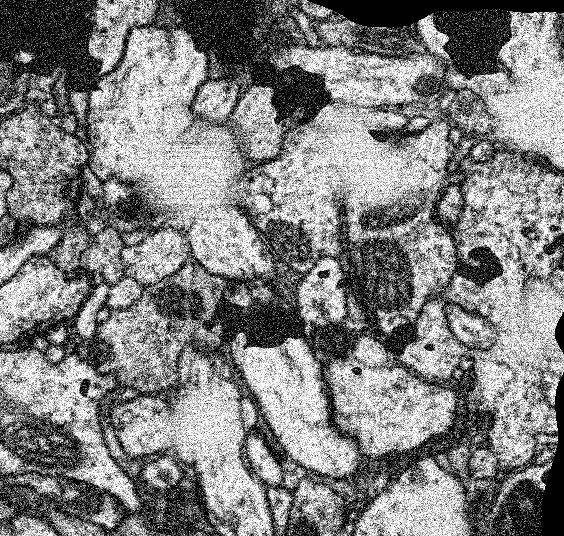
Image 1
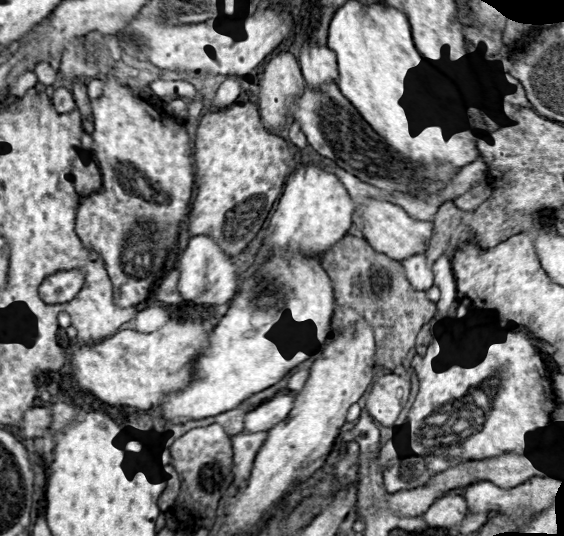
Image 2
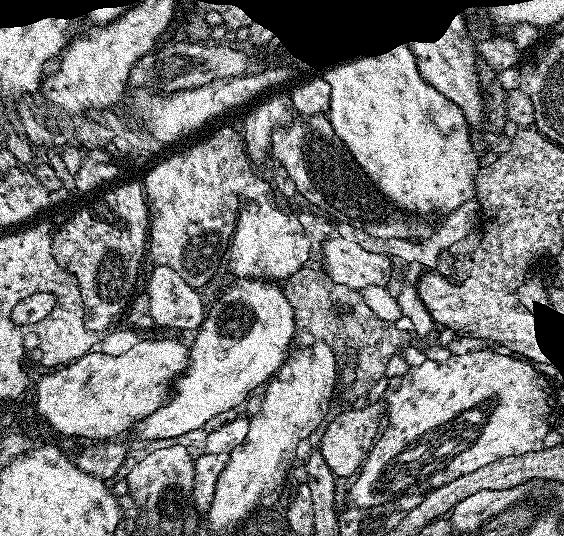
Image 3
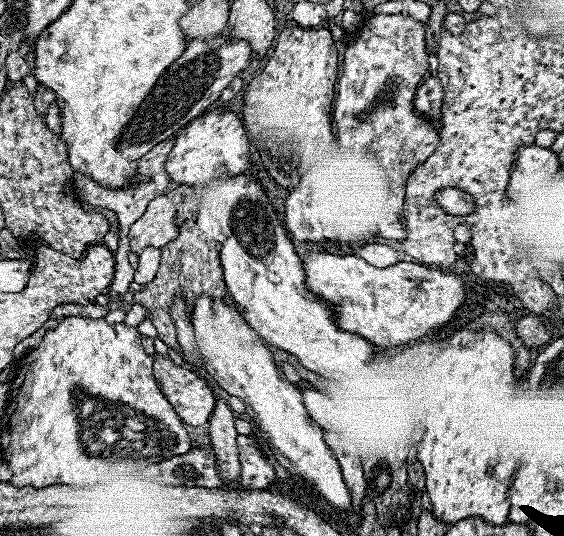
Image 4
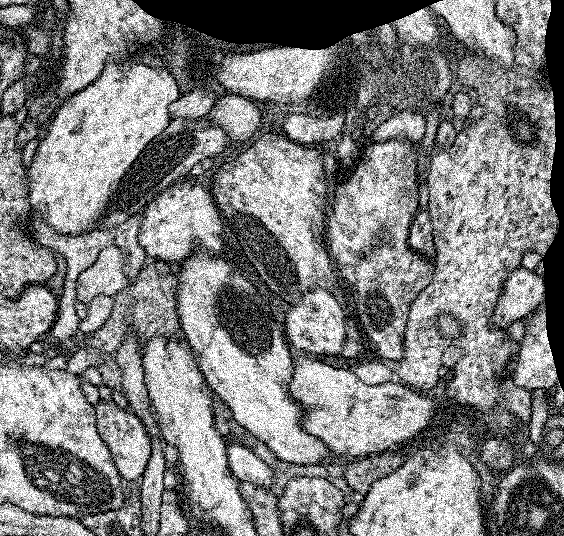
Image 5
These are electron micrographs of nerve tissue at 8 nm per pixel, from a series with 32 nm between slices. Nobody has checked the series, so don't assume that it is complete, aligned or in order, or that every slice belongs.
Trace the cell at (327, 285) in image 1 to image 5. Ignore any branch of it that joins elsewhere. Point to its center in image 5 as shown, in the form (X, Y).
(319, 328)

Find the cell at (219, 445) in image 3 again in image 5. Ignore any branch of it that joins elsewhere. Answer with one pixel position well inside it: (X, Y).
(245, 464)

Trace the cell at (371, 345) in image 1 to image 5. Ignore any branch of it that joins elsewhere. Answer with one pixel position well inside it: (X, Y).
(375, 374)

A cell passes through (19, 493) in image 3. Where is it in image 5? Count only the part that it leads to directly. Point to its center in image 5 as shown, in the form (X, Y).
(422, 533)

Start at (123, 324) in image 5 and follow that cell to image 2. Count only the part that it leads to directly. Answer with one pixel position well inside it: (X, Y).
(396, 319)

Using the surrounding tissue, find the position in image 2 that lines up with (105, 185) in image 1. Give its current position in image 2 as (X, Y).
(455, 168)

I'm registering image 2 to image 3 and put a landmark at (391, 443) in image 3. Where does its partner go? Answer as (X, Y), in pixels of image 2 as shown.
(422, 404)

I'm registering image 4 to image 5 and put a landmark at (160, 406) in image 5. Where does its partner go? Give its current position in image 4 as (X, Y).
(215, 362)

